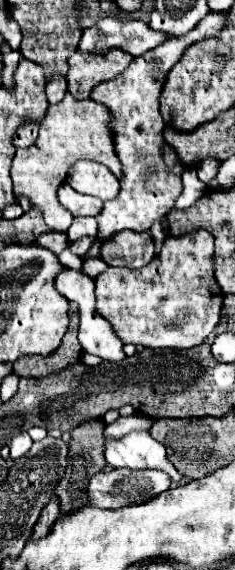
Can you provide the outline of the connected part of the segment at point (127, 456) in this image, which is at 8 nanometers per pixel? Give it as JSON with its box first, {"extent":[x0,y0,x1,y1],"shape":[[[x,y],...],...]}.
{"extent":[104,430,182,482],"shape":[[[134,430],[124,440],[106,440],[104,456],[112,468],[158,468],[168,472],[174,482],[182,478],[168,462],[164,446],[146,430]]]}

